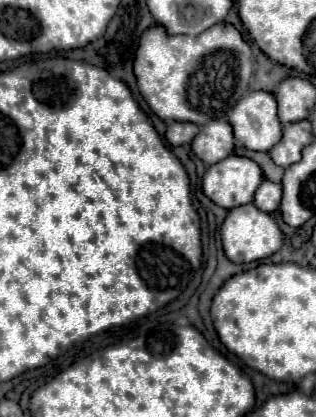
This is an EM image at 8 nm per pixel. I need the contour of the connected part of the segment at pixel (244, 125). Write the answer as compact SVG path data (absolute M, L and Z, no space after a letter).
M267 91L245 93L229 115L235 137L253 151L269 151L281 141L283 125L277 117L277 101Z

